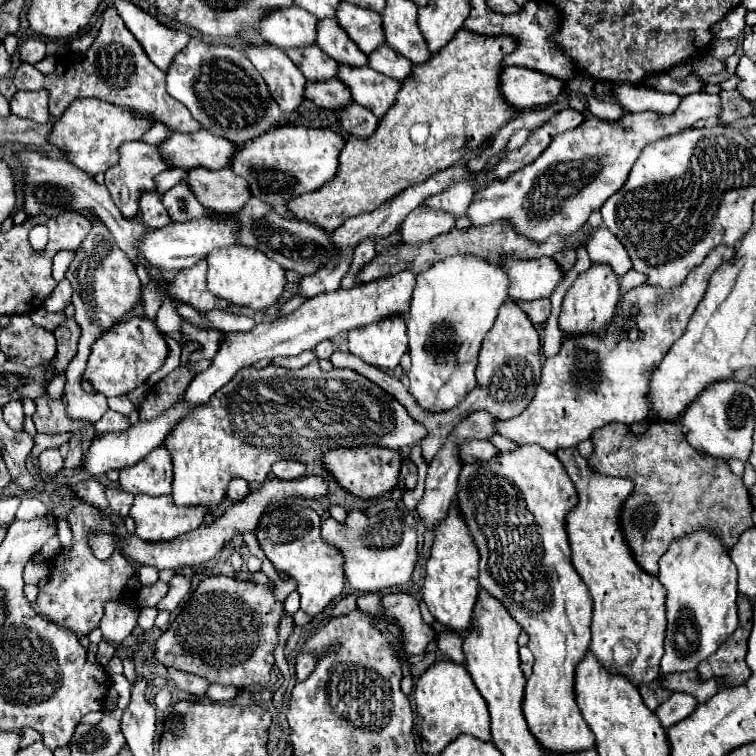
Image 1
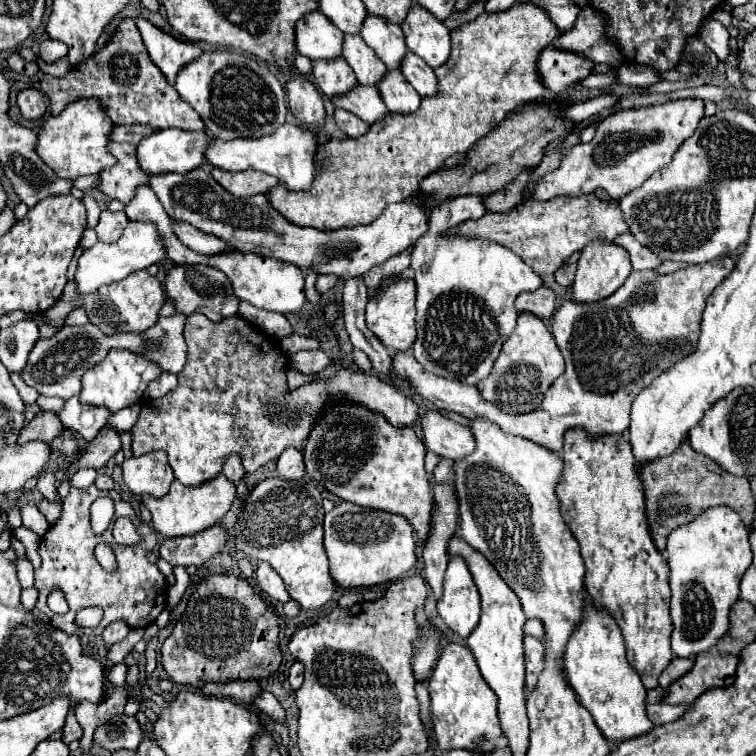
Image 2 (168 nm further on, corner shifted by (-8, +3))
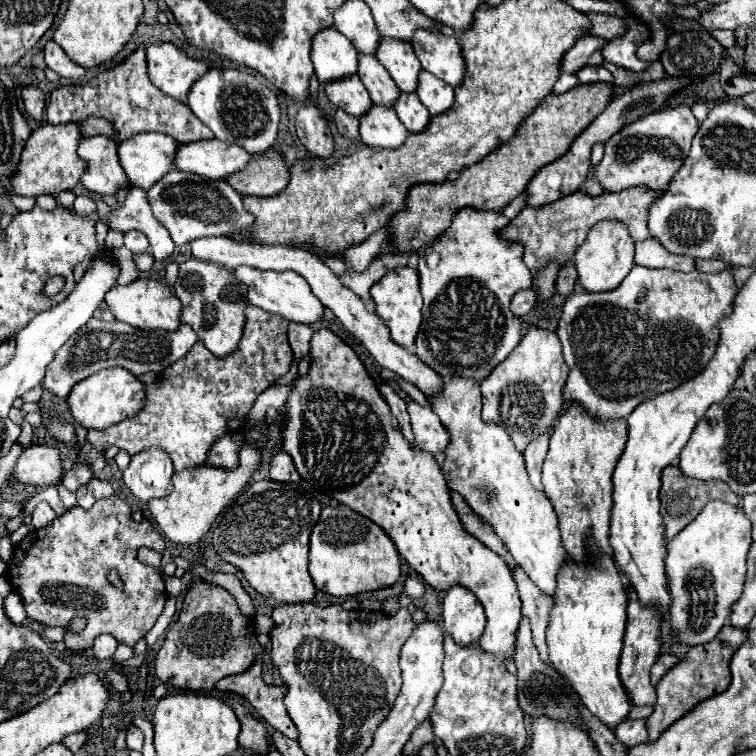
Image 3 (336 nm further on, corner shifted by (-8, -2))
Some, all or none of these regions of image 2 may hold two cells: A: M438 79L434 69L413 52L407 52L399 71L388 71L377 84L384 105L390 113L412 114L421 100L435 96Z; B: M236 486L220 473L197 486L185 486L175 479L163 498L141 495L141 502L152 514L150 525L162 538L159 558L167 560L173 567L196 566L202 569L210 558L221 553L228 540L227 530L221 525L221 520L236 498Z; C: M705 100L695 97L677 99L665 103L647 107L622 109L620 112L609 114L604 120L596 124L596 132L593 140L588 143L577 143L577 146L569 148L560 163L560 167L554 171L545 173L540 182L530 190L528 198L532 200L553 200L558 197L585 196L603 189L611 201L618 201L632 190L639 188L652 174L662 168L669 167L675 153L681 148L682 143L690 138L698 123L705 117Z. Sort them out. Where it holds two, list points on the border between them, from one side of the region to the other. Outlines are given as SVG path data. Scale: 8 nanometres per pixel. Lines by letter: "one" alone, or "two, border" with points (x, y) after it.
A: two, border (399, 71), (410, 84), (423, 98)
B: two, border (220, 523), (215, 523), (209, 528), (189, 535), (162, 539)
C: one

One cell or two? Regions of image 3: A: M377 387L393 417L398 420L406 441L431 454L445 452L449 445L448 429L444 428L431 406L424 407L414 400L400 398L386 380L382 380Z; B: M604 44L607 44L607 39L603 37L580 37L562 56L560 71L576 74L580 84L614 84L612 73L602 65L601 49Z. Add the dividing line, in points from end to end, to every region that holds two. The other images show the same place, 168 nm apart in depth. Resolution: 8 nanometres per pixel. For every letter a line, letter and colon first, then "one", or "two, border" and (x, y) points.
A: two, border (408, 401), (406, 407), (413, 441)
B: two, border (601, 65), (586, 66), (580, 68), (575, 73)

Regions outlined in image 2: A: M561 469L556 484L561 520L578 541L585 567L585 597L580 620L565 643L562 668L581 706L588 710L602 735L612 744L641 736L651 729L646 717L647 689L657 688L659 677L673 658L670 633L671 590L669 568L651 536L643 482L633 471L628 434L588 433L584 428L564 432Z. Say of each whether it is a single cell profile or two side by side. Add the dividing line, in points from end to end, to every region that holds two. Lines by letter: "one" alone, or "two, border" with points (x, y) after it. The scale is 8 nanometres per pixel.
A: two, border (586, 593), (597, 605), (604, 606), (613, 617), (624, 641), (626, 661), (646, 689)

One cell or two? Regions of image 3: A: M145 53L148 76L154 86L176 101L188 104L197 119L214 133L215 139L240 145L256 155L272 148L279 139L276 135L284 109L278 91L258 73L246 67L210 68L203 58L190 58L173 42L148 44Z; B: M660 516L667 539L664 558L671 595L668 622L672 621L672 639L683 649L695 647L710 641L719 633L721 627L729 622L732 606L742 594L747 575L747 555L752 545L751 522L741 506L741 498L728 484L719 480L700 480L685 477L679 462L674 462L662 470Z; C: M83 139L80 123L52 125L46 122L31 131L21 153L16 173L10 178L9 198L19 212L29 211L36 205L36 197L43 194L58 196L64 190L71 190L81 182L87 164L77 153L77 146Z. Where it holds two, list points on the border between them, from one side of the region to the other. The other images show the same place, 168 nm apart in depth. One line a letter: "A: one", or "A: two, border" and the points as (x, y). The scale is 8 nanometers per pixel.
A: two, border (209, 67), (191, 85), (186, 96), (187, 103)
B: two, border (739, 507), (722, 500), (711, 500), (683, 529), (667, 540)
C: two, border (10, 192), (13, 191), (20, 195), (33, 196), (35, 198)

